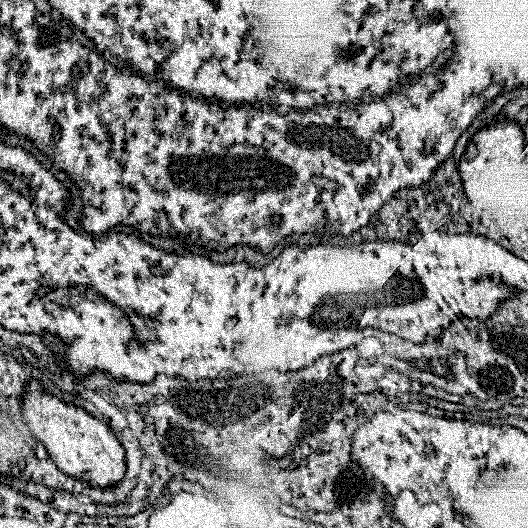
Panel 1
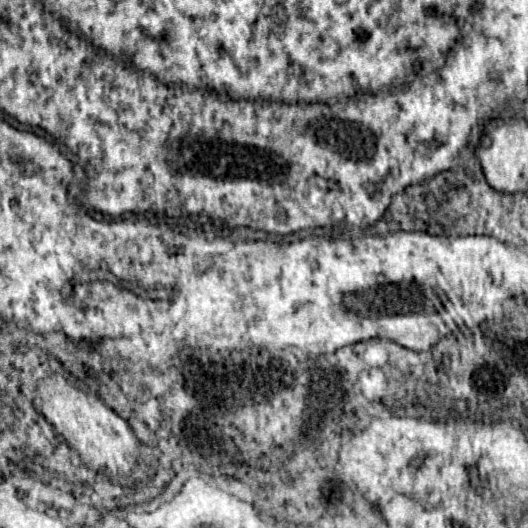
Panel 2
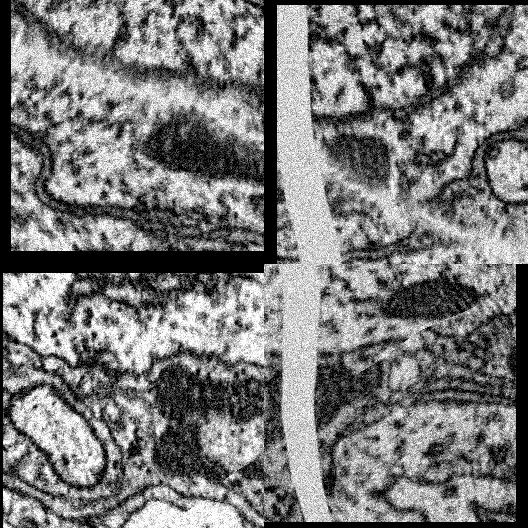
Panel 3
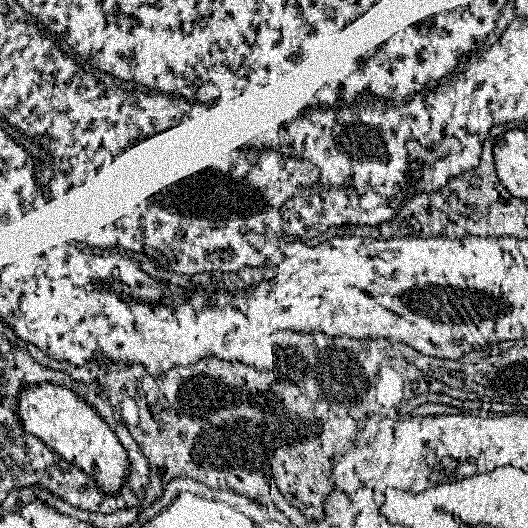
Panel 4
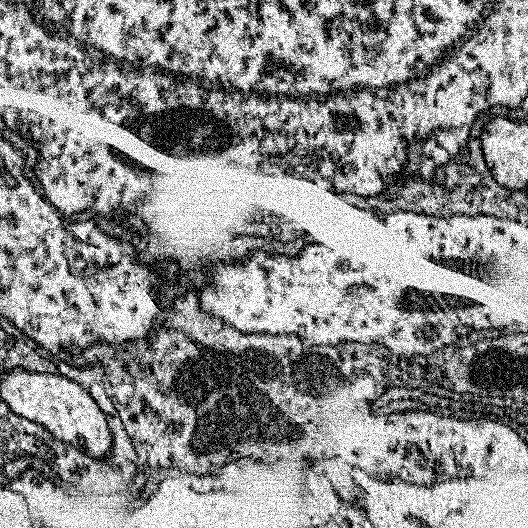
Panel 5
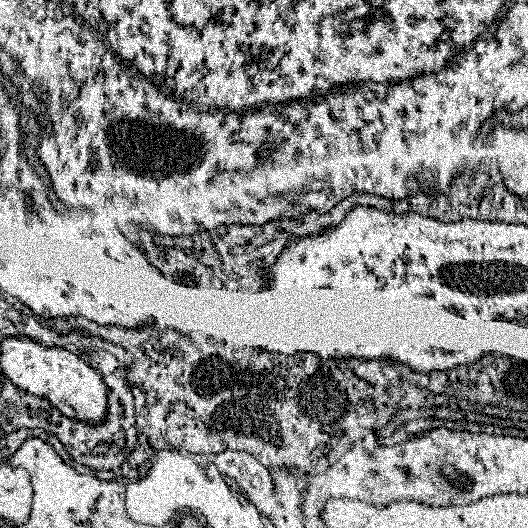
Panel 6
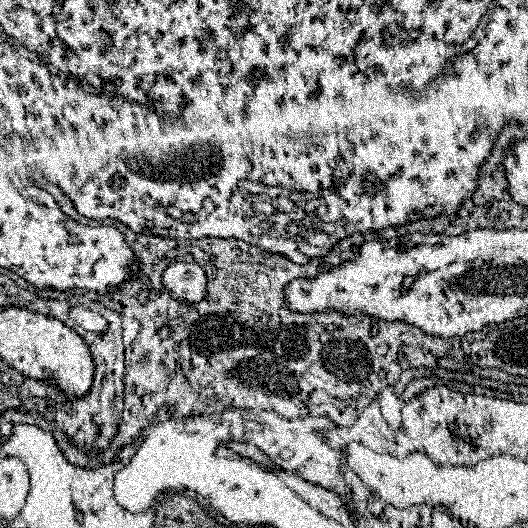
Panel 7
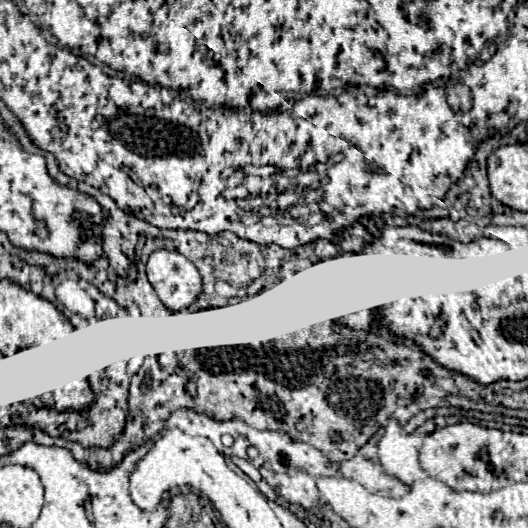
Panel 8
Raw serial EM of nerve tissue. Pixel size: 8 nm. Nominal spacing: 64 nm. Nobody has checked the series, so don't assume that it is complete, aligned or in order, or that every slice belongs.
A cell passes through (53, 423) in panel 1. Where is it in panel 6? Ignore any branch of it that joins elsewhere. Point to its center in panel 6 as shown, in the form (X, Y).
(62, 376)

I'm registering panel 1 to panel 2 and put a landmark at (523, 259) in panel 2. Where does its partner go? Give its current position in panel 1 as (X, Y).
(520, 257)

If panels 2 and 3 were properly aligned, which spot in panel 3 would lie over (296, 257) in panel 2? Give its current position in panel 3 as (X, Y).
(271, 268)

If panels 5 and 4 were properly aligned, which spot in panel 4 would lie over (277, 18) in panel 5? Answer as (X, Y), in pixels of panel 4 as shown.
(275, 43)

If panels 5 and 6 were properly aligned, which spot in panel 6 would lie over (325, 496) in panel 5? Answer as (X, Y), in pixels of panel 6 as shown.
(307, 512)

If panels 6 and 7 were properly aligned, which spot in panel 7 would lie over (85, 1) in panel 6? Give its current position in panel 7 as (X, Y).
(50, 38)

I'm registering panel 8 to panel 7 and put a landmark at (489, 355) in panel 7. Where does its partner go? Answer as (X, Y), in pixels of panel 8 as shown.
(523, 403)

